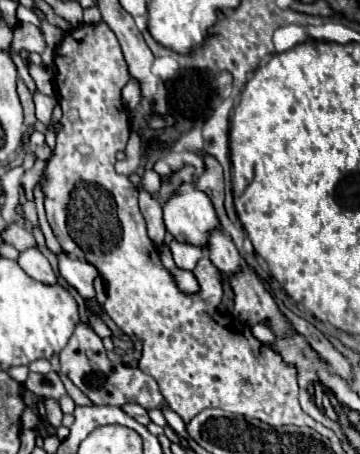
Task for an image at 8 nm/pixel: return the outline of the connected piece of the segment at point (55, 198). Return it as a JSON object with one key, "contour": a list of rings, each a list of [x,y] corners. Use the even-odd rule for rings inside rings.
{"contour":[[[106,24],[98,26],[80,26],[78,30],[66,32],[64,40],[54,50],[56,64],[56,96],[62,108],[60,132],[56,134],[56,148],[48,160],[48,184],[44,186],[44,206],[46,216],[52,226],[54,236],[58,238],[62,250],[74,258],[86,260],[98,268],[104,278],[108,300],[104,304],[108,316],[116,322],[116,326],[126,336],[136,336],[142,342],[142,356],[138,366],[142,372],[150,374],[158,384],[168,402],[168,406],[188,422],[202,408],[222,408],[234,414],[252,416],[270,426],[310,426],[326,438],[334,438],[334,432],[320,422],[312,420],[298,402],[298,384],[296,384],[296,368],[292,364],[284,364],[272,346],[262,344],[252,336],[248,324],[236,320],[230,314],[218,312],[222,302],[222,282],[212,266],[212,262],[204,256],[198,260],[192,274],[198,280],[198,292],[182,292],[178,284],[164,284],[164,266],[154,250],[148,246],[148,234],[144,226],[144,218],[138,210],[138,188],[130,182],[128,176],[122,176],[114,170],[116,152],[126,148],[130,124],[128,110],[122,102],[122,88],[128,84],[128,68],[120,50],[120,44],[114,32]],[[94,186],[100,186],[106,194],[90,194]]]}

